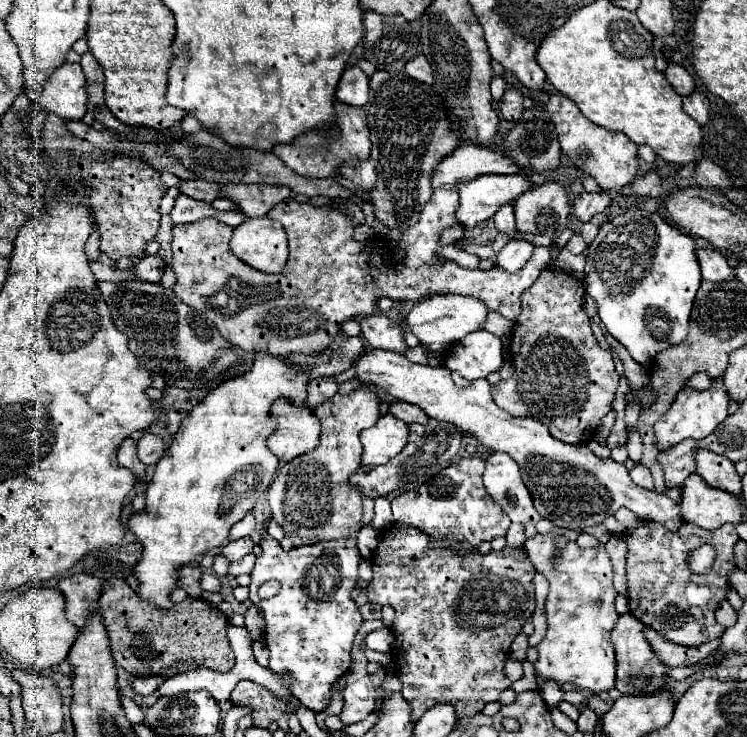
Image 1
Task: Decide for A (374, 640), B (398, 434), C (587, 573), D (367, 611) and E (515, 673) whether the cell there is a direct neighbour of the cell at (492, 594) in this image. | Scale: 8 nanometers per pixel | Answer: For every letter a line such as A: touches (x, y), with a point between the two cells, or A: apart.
A: touches (393, 639)
B: apart
C: touches (529, 558)
D: touches (375, 603)
E: touches (504, 671)

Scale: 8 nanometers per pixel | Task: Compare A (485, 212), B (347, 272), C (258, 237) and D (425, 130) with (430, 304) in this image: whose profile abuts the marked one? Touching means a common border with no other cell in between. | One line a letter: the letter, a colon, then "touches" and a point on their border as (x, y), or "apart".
A: apart
B: touches (464, 295)
C: apart
D: apart

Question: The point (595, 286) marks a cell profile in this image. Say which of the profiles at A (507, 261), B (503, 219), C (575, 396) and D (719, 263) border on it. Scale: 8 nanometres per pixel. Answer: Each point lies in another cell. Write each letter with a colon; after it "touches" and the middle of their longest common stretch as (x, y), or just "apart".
A: apart
B: apart
C: touches (584, 288)
D: touches (698, 263)

